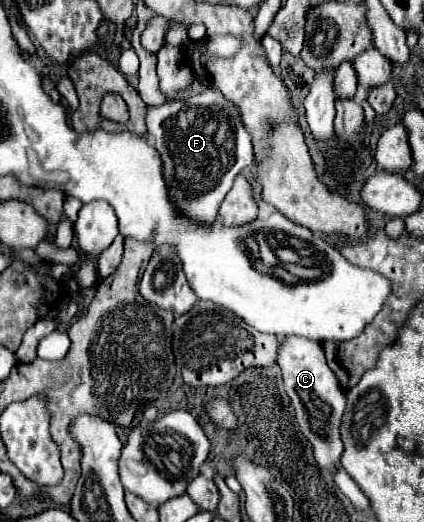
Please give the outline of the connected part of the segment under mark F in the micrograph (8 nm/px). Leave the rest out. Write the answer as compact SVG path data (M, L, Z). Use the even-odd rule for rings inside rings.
M208 88L188 100L170 100L162 106L148 106L146 128L164 160L164 178L168 180L176 208L194 220L214 222L234 178L254 162L252 138L244 132L236 108L224 104L224 96L220 96L216 88Z

